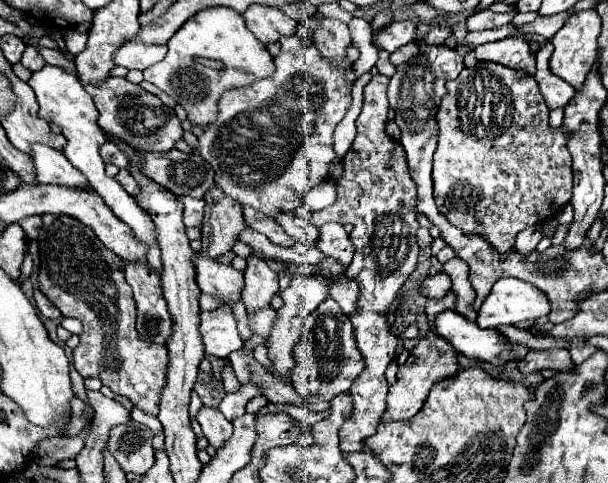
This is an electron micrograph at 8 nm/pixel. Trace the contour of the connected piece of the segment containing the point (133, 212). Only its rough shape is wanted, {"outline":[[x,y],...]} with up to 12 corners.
{"outline":[[55,65],[35,71],[39,117],[59,125],[63,153],[143,243],[149,215],[105,175],[91,95]]}

